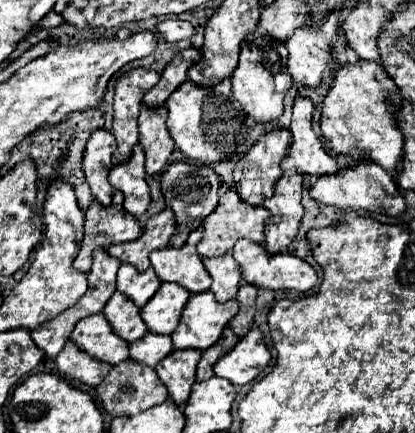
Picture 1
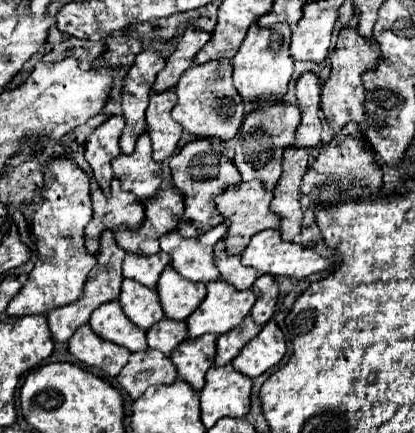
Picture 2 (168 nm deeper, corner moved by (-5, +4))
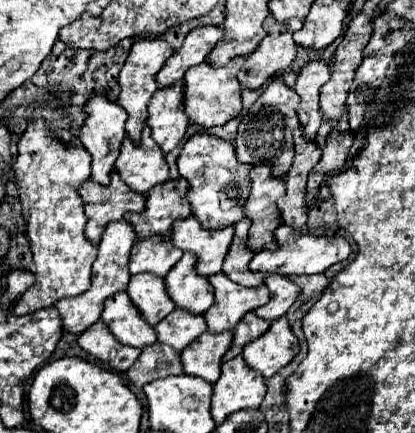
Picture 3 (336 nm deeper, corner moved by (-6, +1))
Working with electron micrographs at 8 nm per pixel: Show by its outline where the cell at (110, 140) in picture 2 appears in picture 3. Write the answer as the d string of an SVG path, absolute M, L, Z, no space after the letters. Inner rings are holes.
M93 95L85 107L83 107L83 113L87 115L83 127L81 127L81 143L83 147L91 153L93 157L93 171L91 171L91 179L101 183L101 185L107 185L109 183L109 173L113 171L113 165L115 165L115 159L119 157L119 147L121 147L121 141L125 139L125 111L107 99L107 95Z

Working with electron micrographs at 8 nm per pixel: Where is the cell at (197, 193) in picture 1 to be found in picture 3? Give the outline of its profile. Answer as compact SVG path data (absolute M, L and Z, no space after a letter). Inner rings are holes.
M197 133L189 137L189 141L183 145L177 165L179 175L185 177L191 185L187 199L191 201L193 217L197 217L205 229L223 229L235 225L245 217L243 203L249 197L251 187L249 171L253 169L253 165L241 163L237 159L233 143L213 137L209 133Z

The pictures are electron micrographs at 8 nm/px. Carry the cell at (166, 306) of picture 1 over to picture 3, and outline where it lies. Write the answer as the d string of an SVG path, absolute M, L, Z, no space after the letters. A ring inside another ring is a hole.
M189 251L177 261L177 265L165 277L169 297L175 301L179 309L187 309L191 313L203 313L213 303L213 291L209 279L203 275L195 275L195 255Z

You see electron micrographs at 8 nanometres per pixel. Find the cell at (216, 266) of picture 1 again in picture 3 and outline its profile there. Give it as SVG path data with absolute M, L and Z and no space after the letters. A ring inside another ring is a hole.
M241 219L241 221L235 225L235 237L233 237L231 251L229 251L229 255L225 257L223 273L225 273L231 281L235 281L235 283L239 283L239 285L257 287L257 285L263 283L263 275L249 271L249 261L251 261L251 257L255 255L255 253L251 251L251 247L247 247L249 227L251 227L251 221L249 221L249 219Z

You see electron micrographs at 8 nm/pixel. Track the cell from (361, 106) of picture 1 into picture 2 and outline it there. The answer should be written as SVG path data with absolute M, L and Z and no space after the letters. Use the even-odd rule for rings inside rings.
M344 28L338 34L338 42L336 48L330 54L330 78L326 80L326 84L322 86L322 112L324 118L330 126L346 126L348 122L356 122L358 126L366 126L368 124L368 112L364 110L364 98L366 98L366 90L362 84L362 74L368 70L374 70L378 66L378 46L370 40L364 40L362 36L358 36L356 30L352 28Z

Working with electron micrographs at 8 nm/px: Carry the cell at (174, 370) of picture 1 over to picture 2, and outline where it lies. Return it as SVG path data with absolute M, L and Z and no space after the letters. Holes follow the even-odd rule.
M206 334L200 338L186 338L174 352L170 360L178 370L178 378L190 384L196 392L204 386L204 374L214 364L216 354L216 336Z

